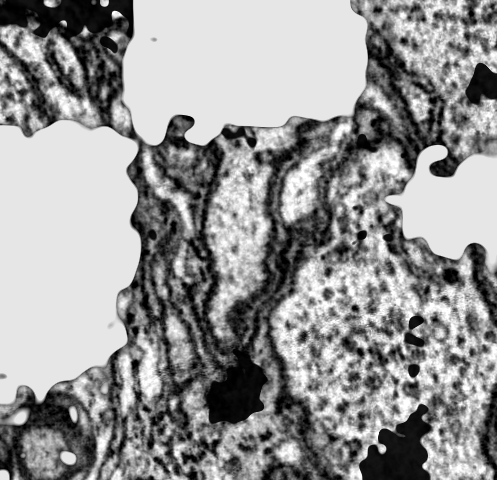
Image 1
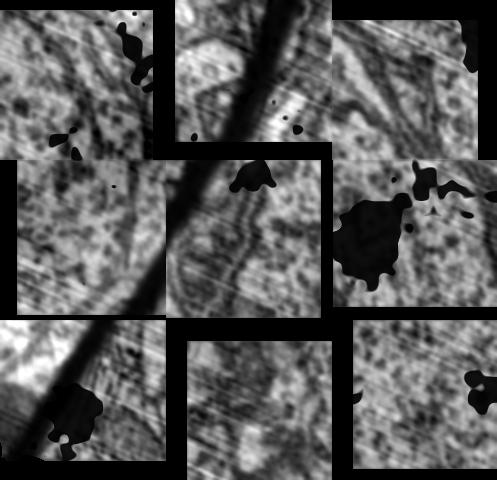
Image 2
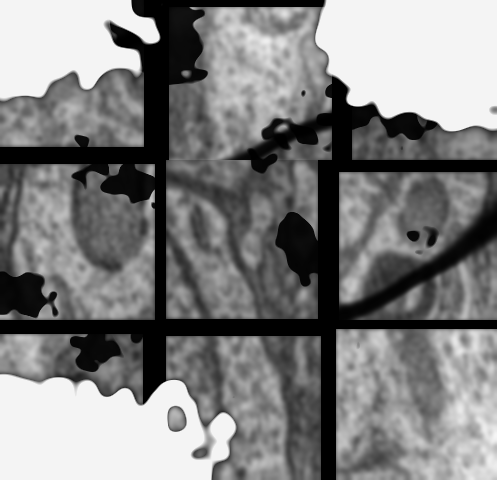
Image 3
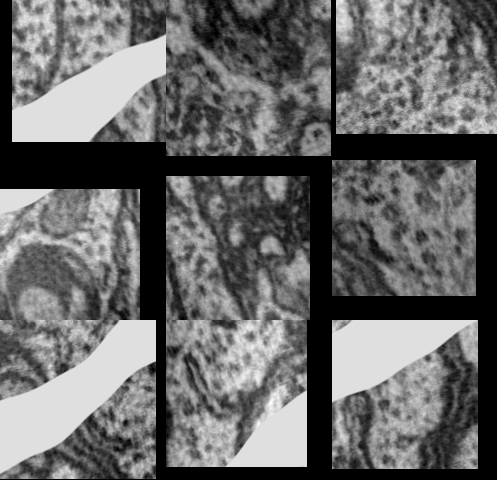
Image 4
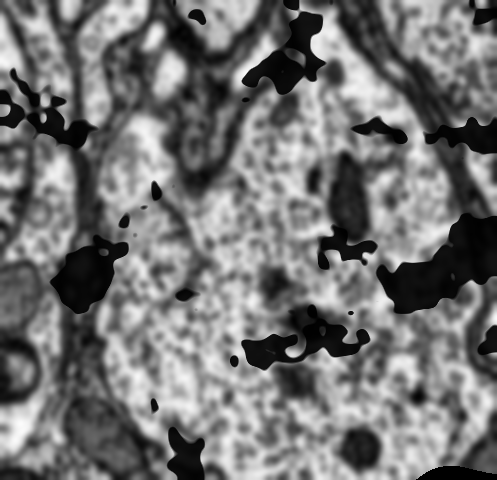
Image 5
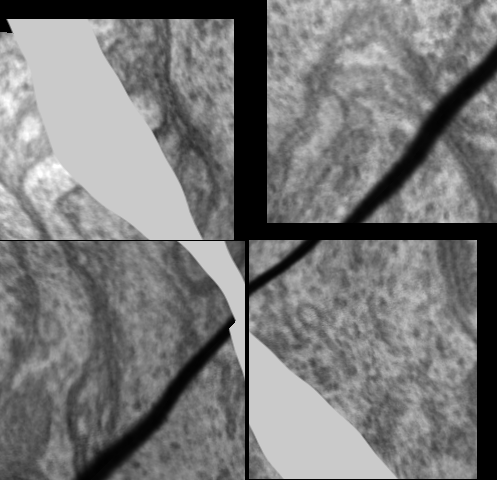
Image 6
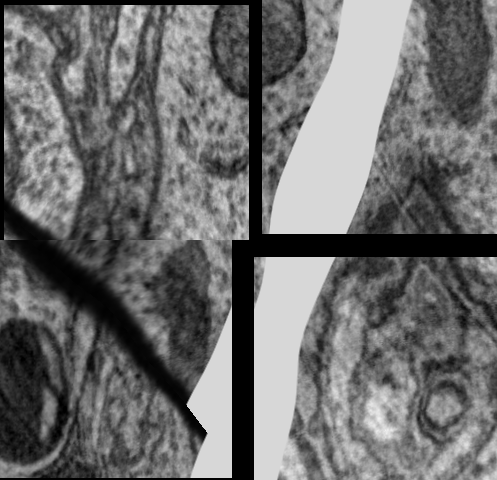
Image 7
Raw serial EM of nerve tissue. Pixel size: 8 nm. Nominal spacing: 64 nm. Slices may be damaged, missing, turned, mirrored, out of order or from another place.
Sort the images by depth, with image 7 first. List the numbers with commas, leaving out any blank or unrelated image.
7, 3, 4, 1, 2, 6, 5

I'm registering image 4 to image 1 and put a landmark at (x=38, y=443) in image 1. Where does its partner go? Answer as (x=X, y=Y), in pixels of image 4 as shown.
(x=34, y=294)

